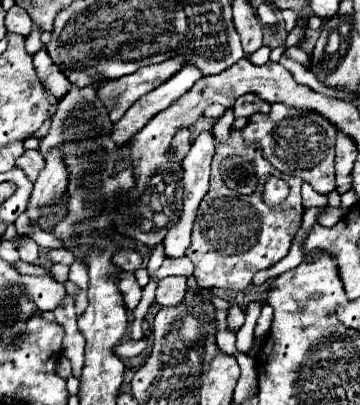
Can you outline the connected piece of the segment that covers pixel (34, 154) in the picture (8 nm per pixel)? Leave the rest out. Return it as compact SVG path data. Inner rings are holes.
M26 150L20 160L16 162L18 168L22 168L26 172L26 176L36 182L36 176L40 174L40 170L44 168L44 156L38 150Z

